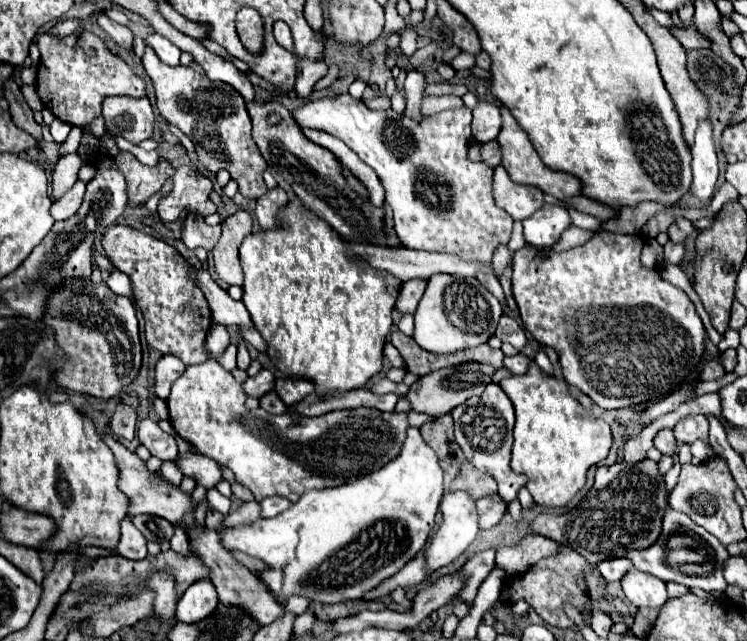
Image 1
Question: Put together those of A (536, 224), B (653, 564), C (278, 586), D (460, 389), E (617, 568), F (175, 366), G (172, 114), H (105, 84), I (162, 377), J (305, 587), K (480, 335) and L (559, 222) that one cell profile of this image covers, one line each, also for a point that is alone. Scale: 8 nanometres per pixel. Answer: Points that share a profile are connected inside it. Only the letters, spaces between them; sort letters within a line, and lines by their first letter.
A L
B
C J
D
E
F I
G
H
K

